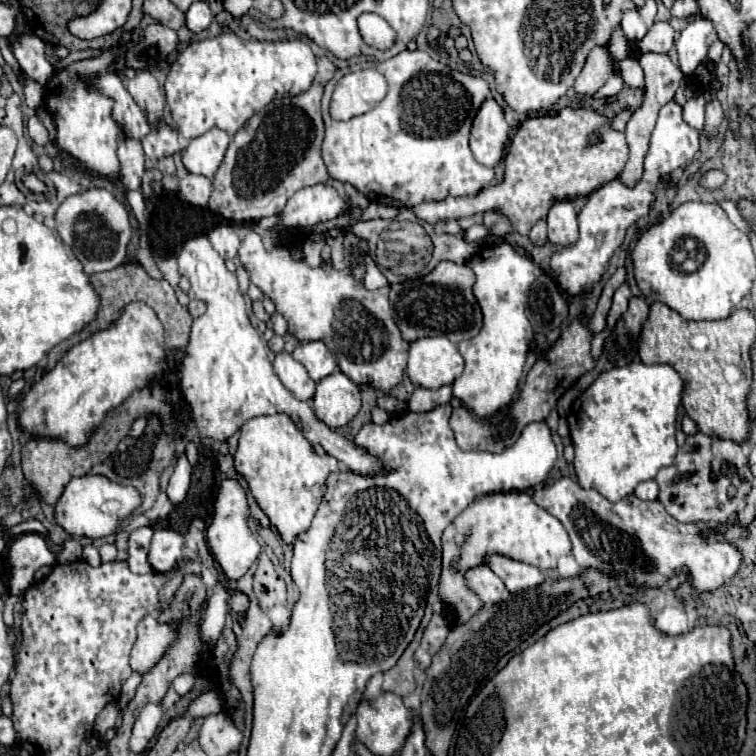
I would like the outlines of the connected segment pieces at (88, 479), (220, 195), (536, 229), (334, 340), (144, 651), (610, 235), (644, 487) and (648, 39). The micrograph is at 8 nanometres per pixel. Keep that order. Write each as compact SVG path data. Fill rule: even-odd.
M86 474L80 478L72 478L66 484L64 494L60 496L54 510L56 510L58 524L68 534L86 536L86 538L102 538L102 536L116 532L116 526L120 524L120 520L132 514L132 510L138 504L140 504L140 494L132 486L120 486L120 484L110 482L104 476Z
M326 56L318 58L318 72L310 90L272 100L234 134L222 164L212 178L212 212L222 214L232 222L258 222L266 216L278 216L294 192L328 180L328 172L320 156L324 138L320 98L334 72L336 66Z
M536 222L534 226L532 226L532 230L530 230L530 234L528 234L528 238L532 240L532 244L534 246L544 246L546 244L546 222Z
M248 232L248 236L242 240L240 250L238 250L238 258L244 264L244 268L250 276L250 282L256 284L264 292L264 296L268 296L276 304L276 310L286 318L288 332L292 336L296 336L300 342L312 342L312 340L324 342L334 352L336 362L338 364L342 362L340 368L350 380L354 380L356 384L370 384L374 390L386 394L402 382L410 344L402 338L402 334L392 318L390 300L388 300L390 286L384 286L384 288L370 292L352 274L352 268L364 262L364 258L362 258L364 254L370 254L370 248L368 248L368 240L360 238L346 252L346 256L344 256L346 268L344 270L336 270L332 266L332 262L322 262L320 266L312 268L306 264L306 260L296 260L284 246L274 248L272 252L266 252L260 236L256 232Z
M150 614L144 616L138 622L138 640L130 656L132 670L140 674L148 672L154 666L154 662L158 662L158 658L166 652L166 646L170 646L172 638L174 638L174 630L158 624Z
M614 180L602 186L602 190L590 194L590 198L586 198L586 204L578 214L578 244L572 248L558 250L556 256L552 258L552 270L564 290L568 290L570 294L580 294L586 288L592 288L600 280L600 276L608 266L610 256L624 240L626 228L634 224L638 218L648 214L650 204L654 200L654 188L656 186L648 184L646 180L638 182L638 186L634 188L626 188L618 180ZM578 248L582 250L578 252Z
M646 480L646 482L640 482L634 490L634 494L642 500L656 500L658 498L658 484L654 480Z
M656 22L656 30L650 30L642 38L642 46L646 52L656 52L656 54L666 54L672 48L674 42L674 30L666 22Z

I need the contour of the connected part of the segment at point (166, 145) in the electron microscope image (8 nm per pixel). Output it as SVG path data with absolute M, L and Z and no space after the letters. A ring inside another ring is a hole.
M166 126L166 130L158 130L154 134L148 134L141 144L146 157L153 161L172 156L174 152L180 150L178 132L174 128L170 128L170 126Z

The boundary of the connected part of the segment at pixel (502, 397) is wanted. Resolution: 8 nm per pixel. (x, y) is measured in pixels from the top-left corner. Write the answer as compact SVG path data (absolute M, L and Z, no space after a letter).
M510 244L482 248L470 260L470 268L476 274L474 296L482 308L484 324L478 336L458 344L464 356L464 372L453 382L453 397L474 411L481 419L488 419L500 408L508 407L518 394L518 385L523 378L526 354L534 336L525 310L532 282L542 274L536 262L518 254Z

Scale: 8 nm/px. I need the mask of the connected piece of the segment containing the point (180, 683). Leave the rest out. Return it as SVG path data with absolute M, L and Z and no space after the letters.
M180 674L180 676L172 682L172 686L174 686L174 690L176 690L178 694L188 694L188 692L192 690L192 686L194 686L194 676L190 676L190 674Z

